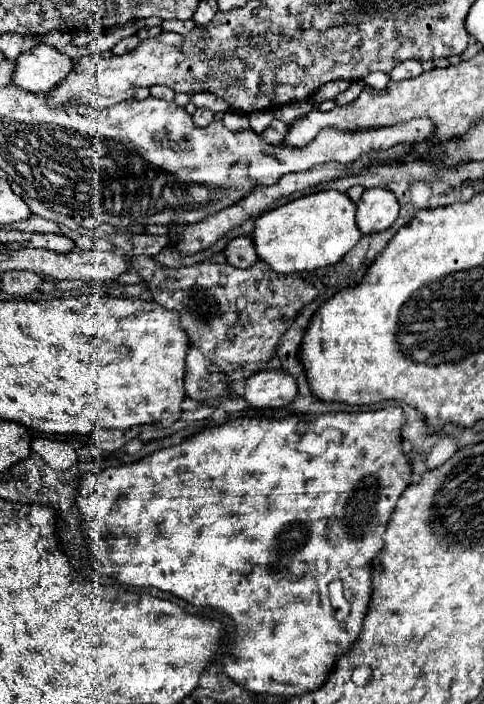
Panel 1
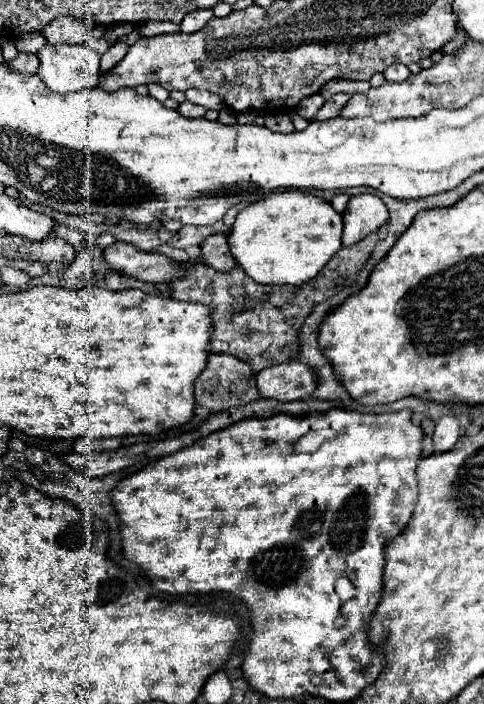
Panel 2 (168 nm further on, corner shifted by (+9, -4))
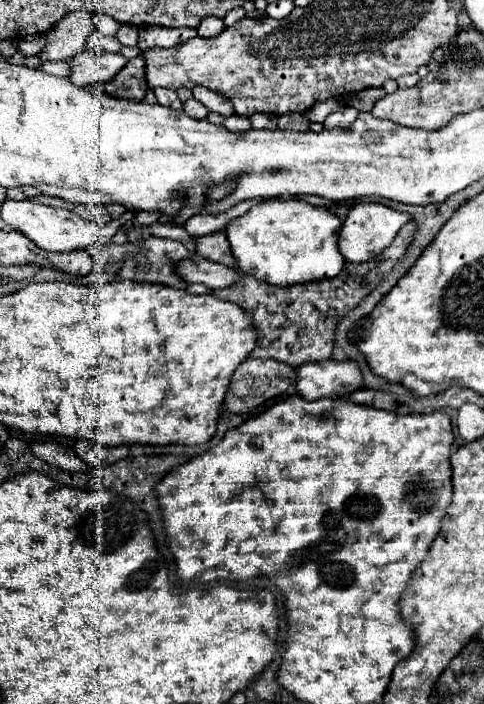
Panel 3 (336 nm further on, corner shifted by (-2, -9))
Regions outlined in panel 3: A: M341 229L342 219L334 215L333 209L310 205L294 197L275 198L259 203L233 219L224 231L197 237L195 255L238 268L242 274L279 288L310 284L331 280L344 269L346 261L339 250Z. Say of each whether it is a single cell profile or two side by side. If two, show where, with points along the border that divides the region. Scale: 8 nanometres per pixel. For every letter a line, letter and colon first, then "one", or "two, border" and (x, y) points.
A: two, border (224, 231), (230, 249), (236, 267)

